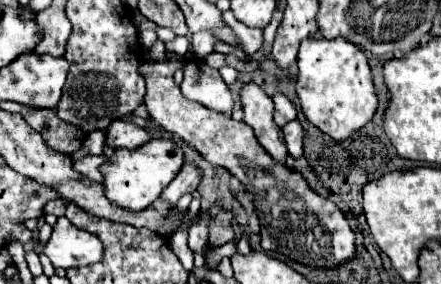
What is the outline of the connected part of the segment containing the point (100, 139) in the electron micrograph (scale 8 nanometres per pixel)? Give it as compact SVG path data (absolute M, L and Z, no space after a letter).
M92 132L92 134L88 134L86 136L88 140L86 142L82 142L82 148L76 152L76 154L72 154L72 162L76 162L76 160L80 160L80 158L84 158L84 156L88 156L88 154L96 154L98 150L104 150L104 140L106 140L106 136L104 136L104 132Z

